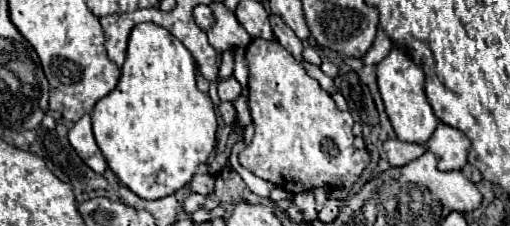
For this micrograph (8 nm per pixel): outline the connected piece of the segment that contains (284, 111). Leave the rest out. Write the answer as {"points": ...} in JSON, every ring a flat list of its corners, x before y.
{"points":[[254,39,246,49,250,67,248,105,252,111,254,139,238,155,240,165,292,195,322,187,328,199,346,201,370,163,370,153,354,147,352,115,340,111,330,93,282,45]]}

